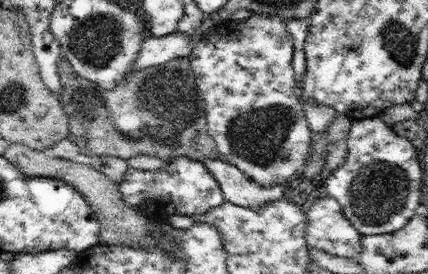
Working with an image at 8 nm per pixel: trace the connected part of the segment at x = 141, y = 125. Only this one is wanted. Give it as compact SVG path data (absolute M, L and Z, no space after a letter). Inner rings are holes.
M61 57L61 86L59 99L70 124L69 139L74 142L84 142L85 147L80 150L80 160L85 156L115 156L121 159L131 156L155 155L169 162L177 156L186 156L197 162L221 159L217 150L217 143L209 136L207 119L205 119L205 100L197 90L195 75L188 58L176 58L165 64L150 66L149 68L131 71L117 83L113 90L105 90L94 81L83 77L73 78L75 71L71 63Z

